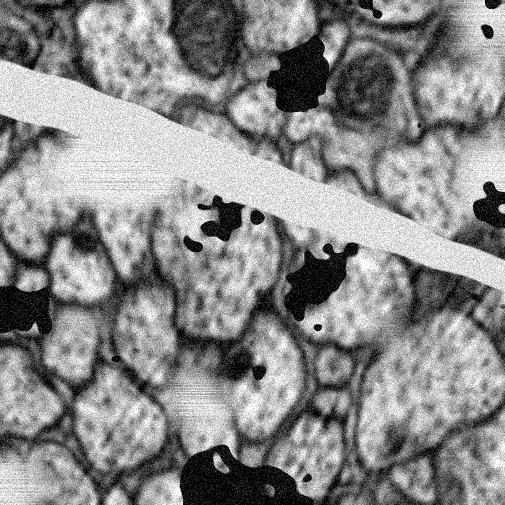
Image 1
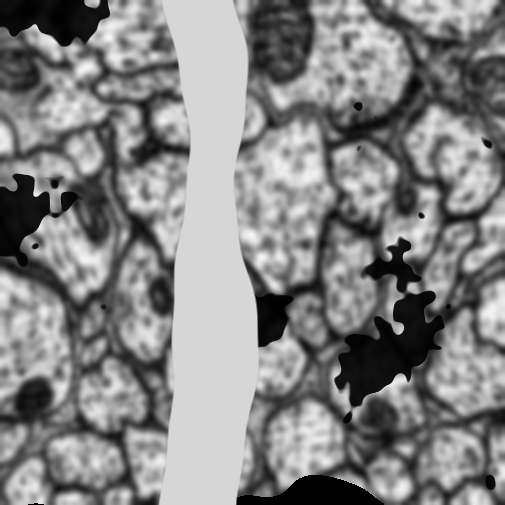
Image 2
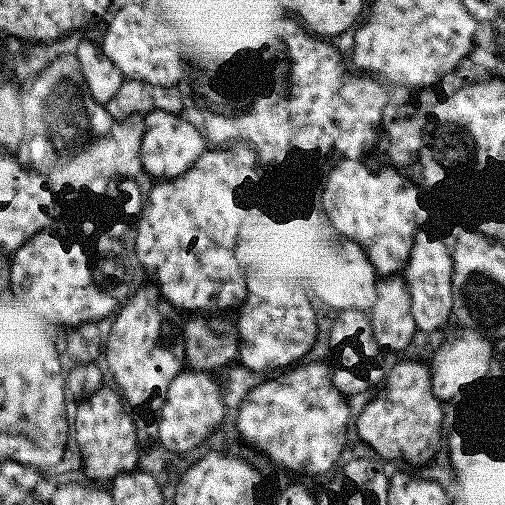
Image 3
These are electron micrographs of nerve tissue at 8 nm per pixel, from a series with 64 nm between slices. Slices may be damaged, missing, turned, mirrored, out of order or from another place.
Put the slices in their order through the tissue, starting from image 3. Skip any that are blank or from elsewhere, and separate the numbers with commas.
3, 1, 2

